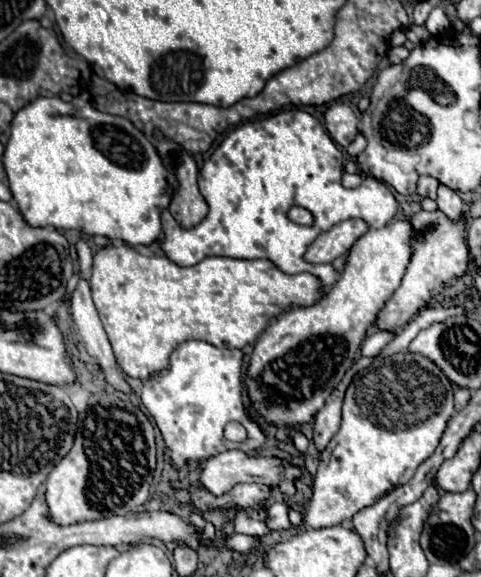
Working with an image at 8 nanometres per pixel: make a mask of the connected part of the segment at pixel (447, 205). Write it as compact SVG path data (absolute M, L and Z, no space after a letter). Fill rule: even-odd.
M443 184L437 190L437 204L439 204L439 210L445 212L445 216L449 216L449 220L459 220L463 214L461 198L457 196L457 192L453 192Z

